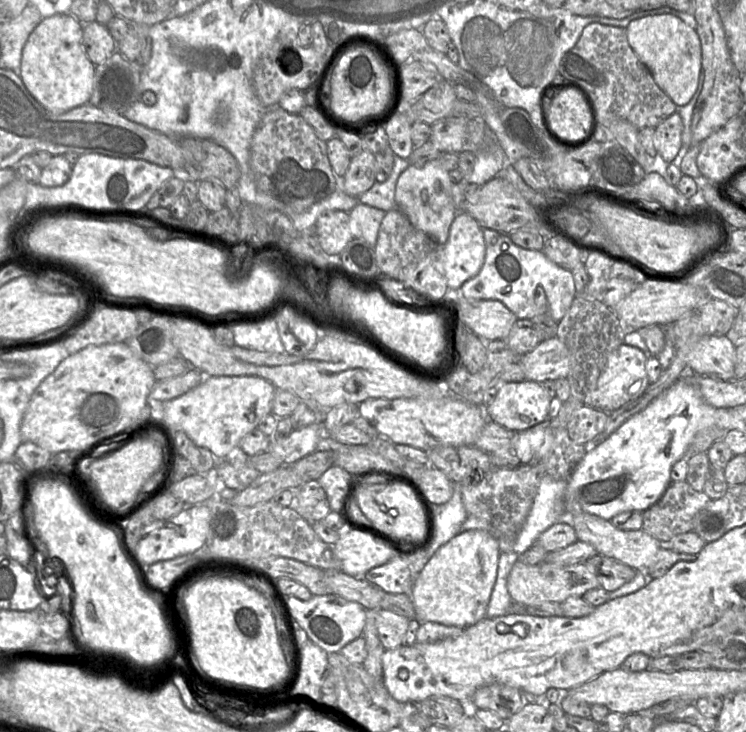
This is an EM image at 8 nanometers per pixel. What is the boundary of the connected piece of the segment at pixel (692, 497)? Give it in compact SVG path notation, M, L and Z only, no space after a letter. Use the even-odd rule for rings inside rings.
M686 481L669 483L662 497L643 512L642 530L662 542L693 531L698 512L711 500Z

